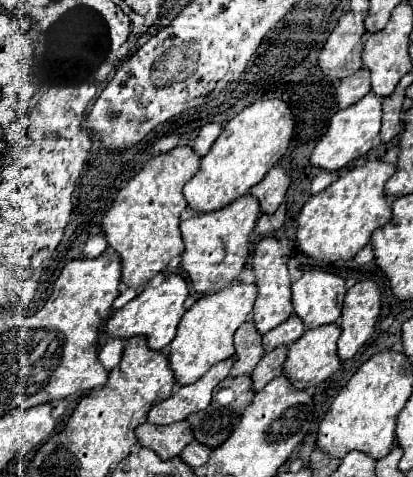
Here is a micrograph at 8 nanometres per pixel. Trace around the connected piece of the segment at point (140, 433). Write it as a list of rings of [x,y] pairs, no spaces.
[[[185,420],[169,426],[153,426],[145,422],[135,428],[135,436],[141,446],[153,450],[161,460],[171,460],[179,456],[179,452],[193,440],[191,426]]]

